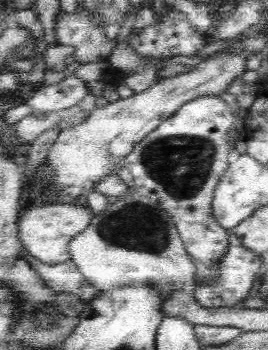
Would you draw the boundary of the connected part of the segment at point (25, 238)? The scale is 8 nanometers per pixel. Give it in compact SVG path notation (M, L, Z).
M56 202L34 206L19 218L19 236L25 250L46 263L62 263L71 259L71 244L90 227L93 213L83 202Z

